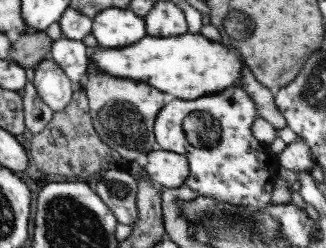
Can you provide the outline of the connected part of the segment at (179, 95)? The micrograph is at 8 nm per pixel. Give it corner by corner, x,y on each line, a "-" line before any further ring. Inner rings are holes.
208,33
181,34
177,37
152,38
145,36
129,46
107,49
97,46
89,51
88,62
105,75
143,82
168,98
195,100
215,94
229,85
240,85
239,62
233,52
208,40

